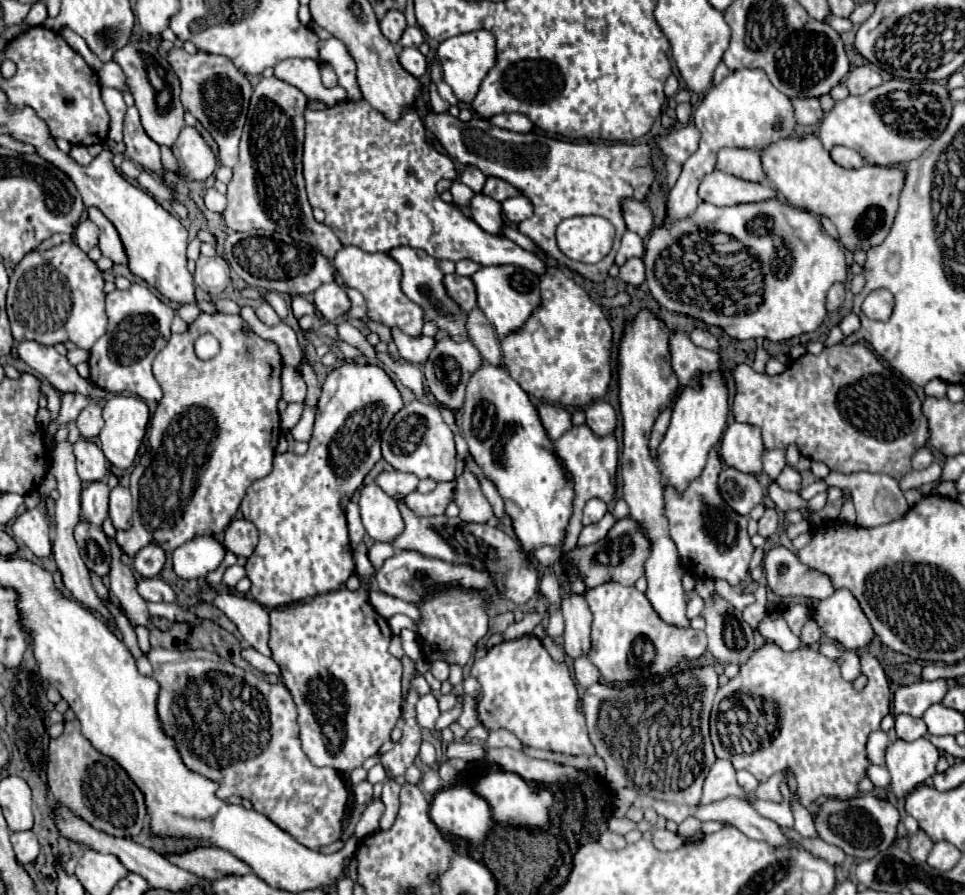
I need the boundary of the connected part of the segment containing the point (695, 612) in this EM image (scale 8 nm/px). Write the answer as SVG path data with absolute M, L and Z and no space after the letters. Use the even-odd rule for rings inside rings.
M690 593L690 595L688 595L686 605L688 605L688 607L686 607L686 617L688 617L688 619L694 619L694 617L702 615L704 601L702 601L702 597L698 597L696 593Z

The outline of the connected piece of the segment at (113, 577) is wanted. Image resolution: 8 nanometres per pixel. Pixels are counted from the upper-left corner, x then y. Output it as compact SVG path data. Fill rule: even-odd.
M108 537L110 543L110 591L114 593L114 597L118 599L118 603L126 609L128 617L134 623L146 625L148 619L148 611L146 611L146 603L142 601L142 597L136 593L136 579L134 573L128 565L122 563L120 555L120 547L114 541L114 537Z

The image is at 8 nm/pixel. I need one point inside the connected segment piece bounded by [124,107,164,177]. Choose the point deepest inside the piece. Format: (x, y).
(143, 150)

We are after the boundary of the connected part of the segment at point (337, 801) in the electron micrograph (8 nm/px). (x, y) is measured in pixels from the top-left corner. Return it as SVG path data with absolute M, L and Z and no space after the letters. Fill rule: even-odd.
M151 647L143 655L154 667L154 679L160 683L158 713L164 731L174 737L188 769L220 783L218 797L240 795L252 801L254 811L266 815L300 845L318 849L342 837L342 821L348 805L348 789L334 769L314 767L300 747L296 705L288 689L280 683L268 683L256 675L234 667L216 653L205 650L171 651Z

